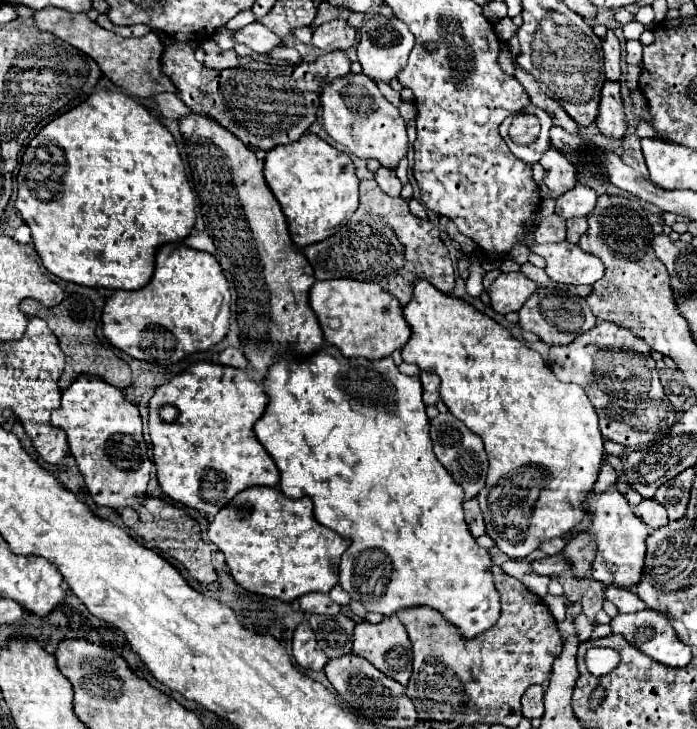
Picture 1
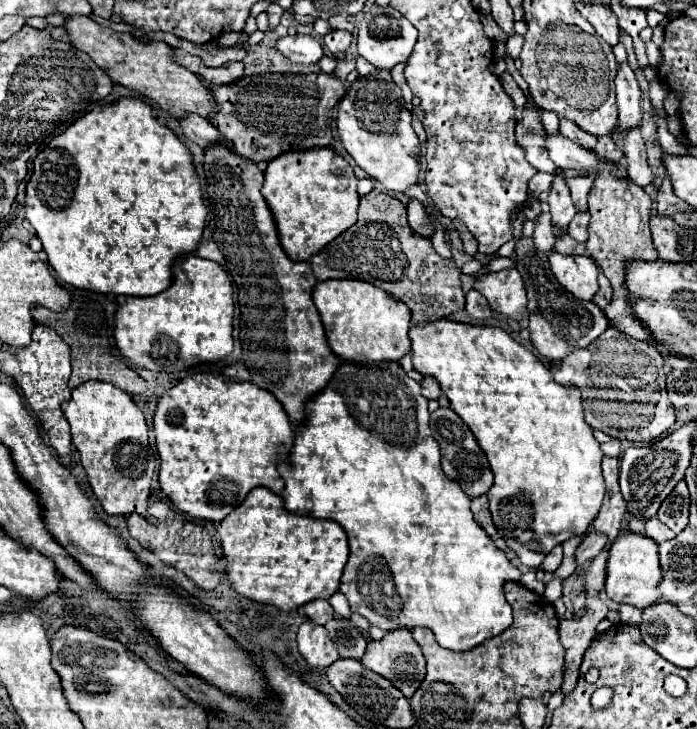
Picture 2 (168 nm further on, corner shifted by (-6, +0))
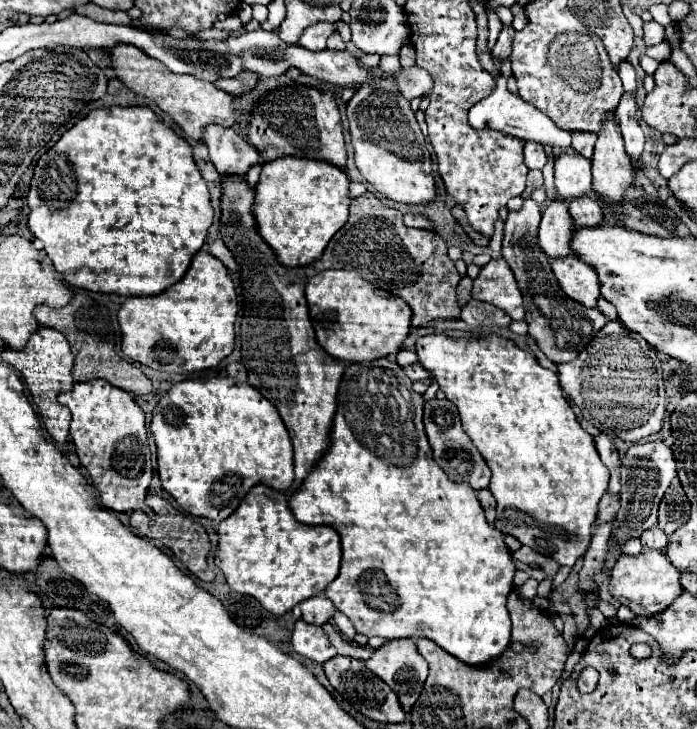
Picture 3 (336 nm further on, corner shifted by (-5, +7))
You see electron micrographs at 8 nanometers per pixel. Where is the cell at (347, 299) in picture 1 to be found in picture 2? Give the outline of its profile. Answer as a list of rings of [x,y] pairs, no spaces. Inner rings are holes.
[[[325,280],[317,282],[313,302],[321,314],[329,348],[345,362],[381,362],[401,360],[411,352],[409,340],[409,308],[383,292],[381,288],[361,280]]]

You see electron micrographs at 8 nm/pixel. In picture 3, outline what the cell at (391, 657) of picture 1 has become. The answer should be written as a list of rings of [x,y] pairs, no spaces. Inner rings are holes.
[[[398,639],[398,641],[388,641],[386,645],[382,645],[380,649],[376,649],[370,657],[370,661],[366,661],[366,667],[376,673],[396,695],[398,701],[404,709],[404,713],[410,713],[410,709],[414,707],[414,703],[418,701],[418,695],[424,687],[426,675],[428,675],[428,665],[424,661],[422,655],[418,655],[418,649],[414,645],[412,639]]]

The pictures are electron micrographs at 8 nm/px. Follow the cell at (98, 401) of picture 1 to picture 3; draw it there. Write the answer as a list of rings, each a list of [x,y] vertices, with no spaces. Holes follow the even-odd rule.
[[[104,379],[74,383],[70,393],[58,397],[72,413],[70,437],[76,445],[76,453],[82,465],[88,469],[94,487],[100,493],[100,501],[106,509],[118,513],[144,511],[150,517],[154,511],[144,503],[150,479],[152,463],[146,439],[144,413],[136,405],[134,397]]]

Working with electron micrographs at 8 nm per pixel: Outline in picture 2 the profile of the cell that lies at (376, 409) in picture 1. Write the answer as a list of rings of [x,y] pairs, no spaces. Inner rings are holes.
[[[345,362],[337,368],[337,372],[329,380],[329,384],[323,388],[323,392],[311,396],[305,402],[305,406],[307,406],[305,408],[307,420],[303,420],[299,426],[295,424],[295,438],[289,448],[289,458],[287,458],[287,462],[281,462],[277,466],[281,478],[285,480],[283,500],[285,500],[285,506],[289,508],[289,512],[311,514],[315,518],[331,518],[331,520],[337,520],[345,528],[345,532],[349,536],[351,554],[349,554],[349,562],[345,566],[339,590],[347,596],[351,610],[359,612],[371,624],[377,624],[385,632],[395,630],[395,628],[411,630],[415,626],[431,628],[435,632],[437,642],[443,648],[449,648],[455,652],[471,650],[471,648],[479,646],[483,640],[493,638],[499,632],[503,632],[505,628],[509,628],[513,620],[511,620],[511,606],[507,604],[507,600],[503,596],[503,584],[507,580],[519,580],[521,572],[507,560],[505,552],[493,544],[493,540],[483,532],[483,528],[477,526],[477,522],[473,520],[471,508],[469,508],[471,498],[459,488],[459,484],[455,484],[451,478],[447,478],[445,472],[441,470],[441,452],[439,452],[439,444],[431,436],[427,400],[421,394],[421,384],[417,380],[409,378],[403,372],[403,368],[397,366],[395,362],[381,362],[381,374],[367,374],[367,370],[361,368],[361,364]]]

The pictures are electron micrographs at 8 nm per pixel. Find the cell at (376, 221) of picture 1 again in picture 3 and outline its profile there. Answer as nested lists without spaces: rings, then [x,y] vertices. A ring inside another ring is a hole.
[[[364,193],[362,197],[352,199],[346,225],[332,237],[324,255],[314,261],[312,267],[316,271],[356,271],[378,289],[386,289],[402,297],[412,309],[412,327],[422,327],[432,319],[460,317],[460,307],[456,303],[456,285],[460,275],[446,249],[446,241],[440,235],[406,227],[398,209],[386,207],[372,193]]]

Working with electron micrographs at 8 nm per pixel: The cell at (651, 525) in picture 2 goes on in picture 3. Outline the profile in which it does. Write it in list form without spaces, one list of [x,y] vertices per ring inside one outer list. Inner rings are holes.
[[[658,527],[654,529],[648,529],[644,535],[642,535],[642,549],[656,549],[656,551],[664,551],[666,545],[668,545],[668,537],[666,533],[662,533]]]

